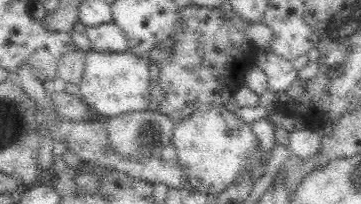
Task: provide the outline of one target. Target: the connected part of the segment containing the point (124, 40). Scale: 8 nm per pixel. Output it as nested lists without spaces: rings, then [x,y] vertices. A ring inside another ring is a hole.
[[[113,21],[99,26],[86,27],[85,32],[92,42],[92,50],[112,53],[131,50],[130,40],[127,38],[126,32]]]

